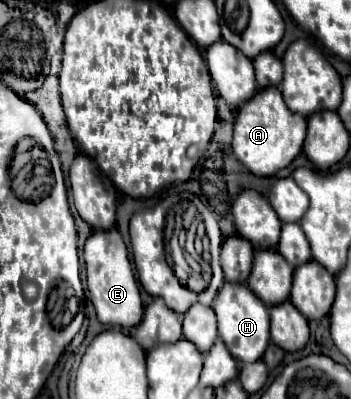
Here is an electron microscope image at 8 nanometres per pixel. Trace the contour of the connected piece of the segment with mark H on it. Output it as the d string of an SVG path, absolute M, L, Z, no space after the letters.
M226 281L222 285L222 289L218 291L218 297L214 299L212 309L218 317L218 335L226 343L232 357L238 361L244 361L244 363L262 359L262 355L268 347L268 341L270 341L268 307L264 307L264 303L260 303L260 299L256 299L256 295L252 295L252 291L248 291L248 285Z

